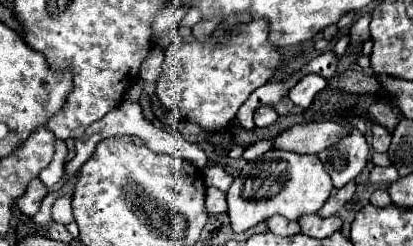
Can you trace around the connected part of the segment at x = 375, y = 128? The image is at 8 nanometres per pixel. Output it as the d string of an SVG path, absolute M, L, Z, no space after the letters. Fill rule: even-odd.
M374 122L372 124L372 148L376 152L386 152L390 146L390 140L392 140L392 134L384 126Z

